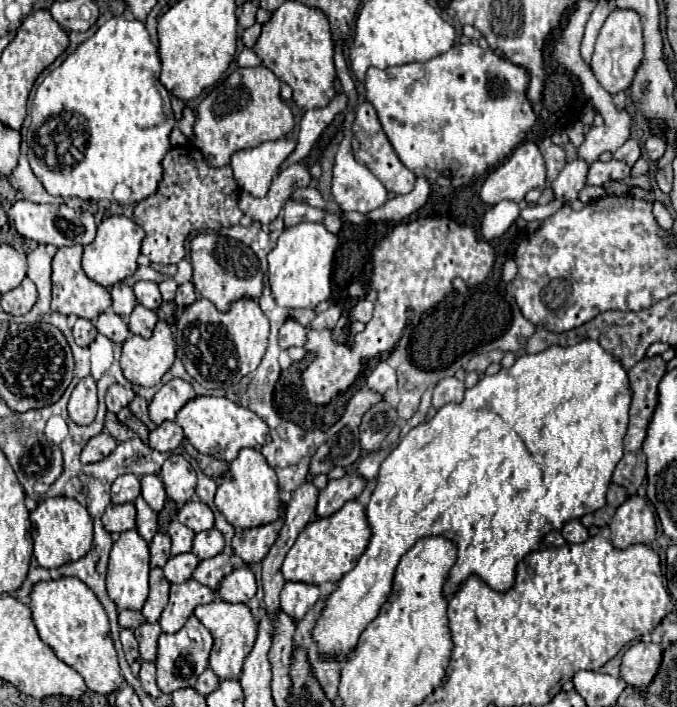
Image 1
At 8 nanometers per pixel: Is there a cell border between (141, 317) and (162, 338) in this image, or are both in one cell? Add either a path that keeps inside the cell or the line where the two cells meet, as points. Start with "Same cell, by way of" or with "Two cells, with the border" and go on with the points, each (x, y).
Two cells, with the border (134, 335), (142, 336), (142, 338), (147, 339), (151, 338), (154, 328), (156, 327), (156, 324), (159, 322), (159, 320)

